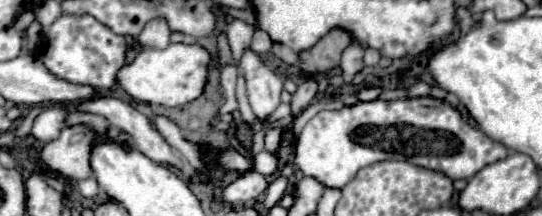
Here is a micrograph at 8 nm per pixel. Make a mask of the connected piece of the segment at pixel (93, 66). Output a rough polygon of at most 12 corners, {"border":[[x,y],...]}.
{"border":[[59,17],[37,59],[63,81],[109,89],[127,43],[97,19]]}

